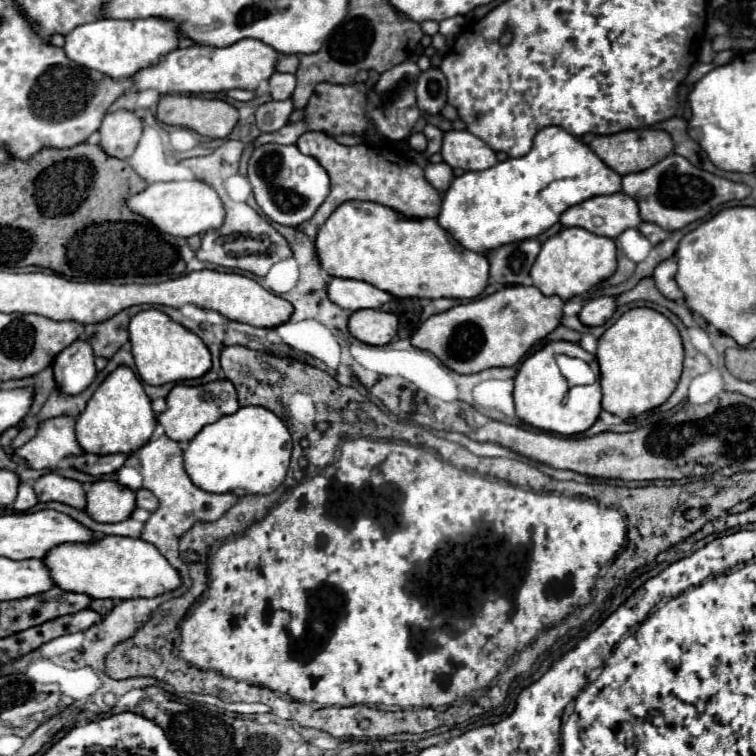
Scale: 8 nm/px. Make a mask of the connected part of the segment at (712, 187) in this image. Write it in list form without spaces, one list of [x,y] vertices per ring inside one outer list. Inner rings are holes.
[[[669,154],[667,158],[663,158],[649,170],[625,174],[623,192],[639,200],[637,204],[641,210],[641,218],[645,222],[659,224],[667,232],[673,232],[673,230],[681,230],[683,226],[695,220],[711,218],[719,210],[719,206],[725,202],[747,198],[751,194],[751,188],[743,182],[731,182],[727,178],[701,170],[693,166],[687,158],[681,158],[679,154]],[[647,172],[653,172],[653,174],[647,174]]]

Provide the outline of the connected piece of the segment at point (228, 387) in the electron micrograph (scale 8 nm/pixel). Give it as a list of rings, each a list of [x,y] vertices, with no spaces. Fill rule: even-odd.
[[[215,380],[201,386],[185,386],[175,384],[173,390],[167,394],[167,410],[159,414],[157,422],[165,428],[165,434],[175,442],[189,442],[195,434],[201,432],[203,426],[217,422],[221,416],[235,414],[239,410],[235,386],[229,380]]]

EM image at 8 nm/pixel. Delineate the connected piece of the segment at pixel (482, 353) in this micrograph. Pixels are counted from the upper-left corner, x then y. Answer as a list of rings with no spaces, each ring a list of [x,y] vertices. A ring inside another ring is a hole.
[[[506,285],[495,294],[477,298],[467,304],[457,304],[447,312],[431,316],[411,336],[411,344],[415,348],[435,354],[447,368],[459,374],[475,374],[495,366],[497,368],[515,366],[539,340],[543,340],[549,332],[553,332],[561,324],[561,316],[563,316],[563,300],[559,296],[545,296],[535,286]]]

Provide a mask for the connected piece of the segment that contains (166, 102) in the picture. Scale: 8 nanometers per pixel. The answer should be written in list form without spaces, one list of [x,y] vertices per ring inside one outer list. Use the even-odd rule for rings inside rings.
[[[167,94],[159,102],[157,118],[165,124],[191,128],[191,130],[195,130],[207,138],[227,138],[227,134],[233,130],[235,122],[239,120],[239,110],[235,106],[227,104],[225,100],[219,100],[219,98],[205,100],[199,96],[195,98],[195,96],[183,96],[183,94]]]

